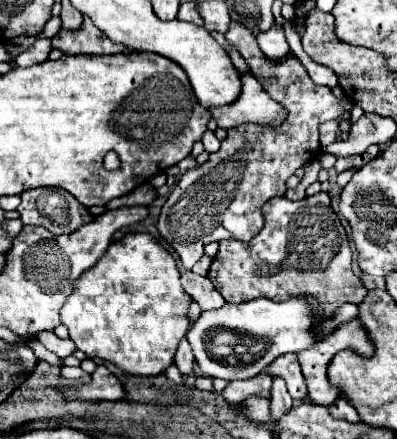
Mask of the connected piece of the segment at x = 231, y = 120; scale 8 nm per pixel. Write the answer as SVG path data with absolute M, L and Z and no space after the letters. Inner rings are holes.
M244 75L244 93L240 99L228 107L210 109L220 129L234 129L242 123L256 123L260 127L278 127L286 119L286 109L280 107L254 79L254 75Z

